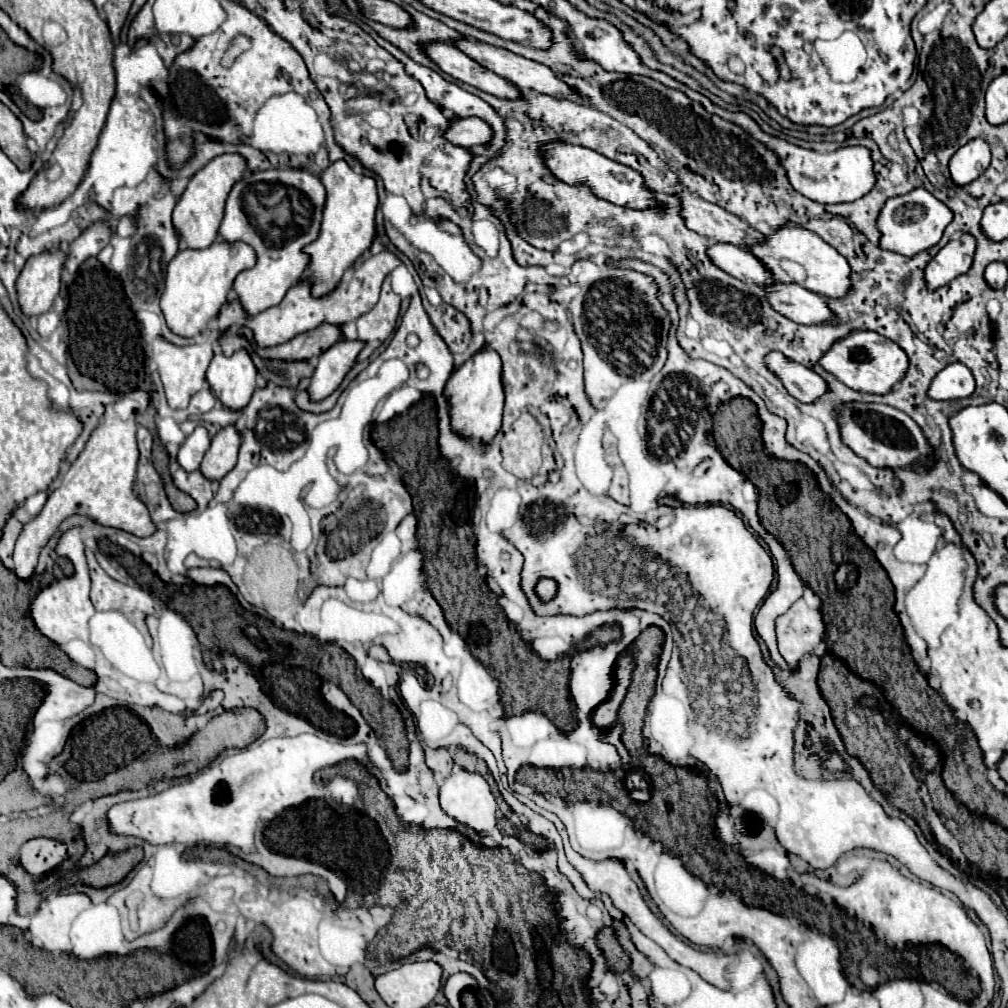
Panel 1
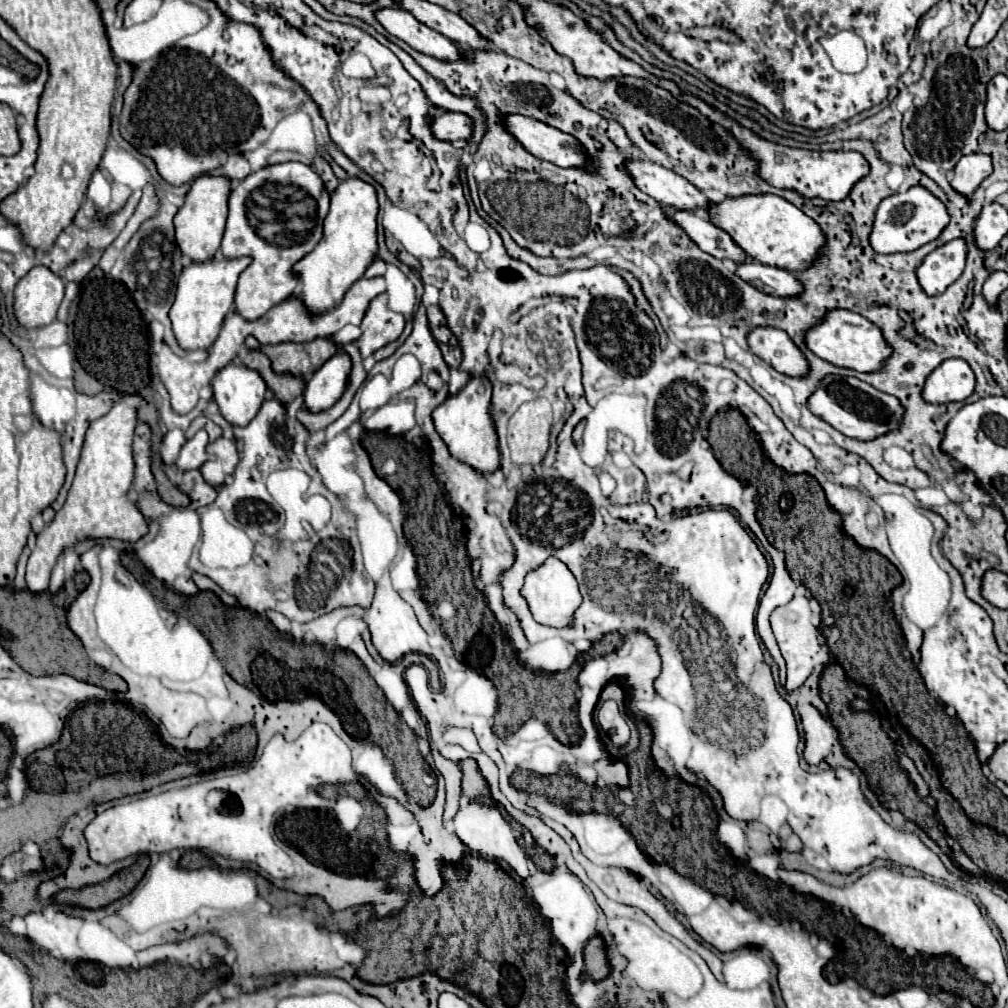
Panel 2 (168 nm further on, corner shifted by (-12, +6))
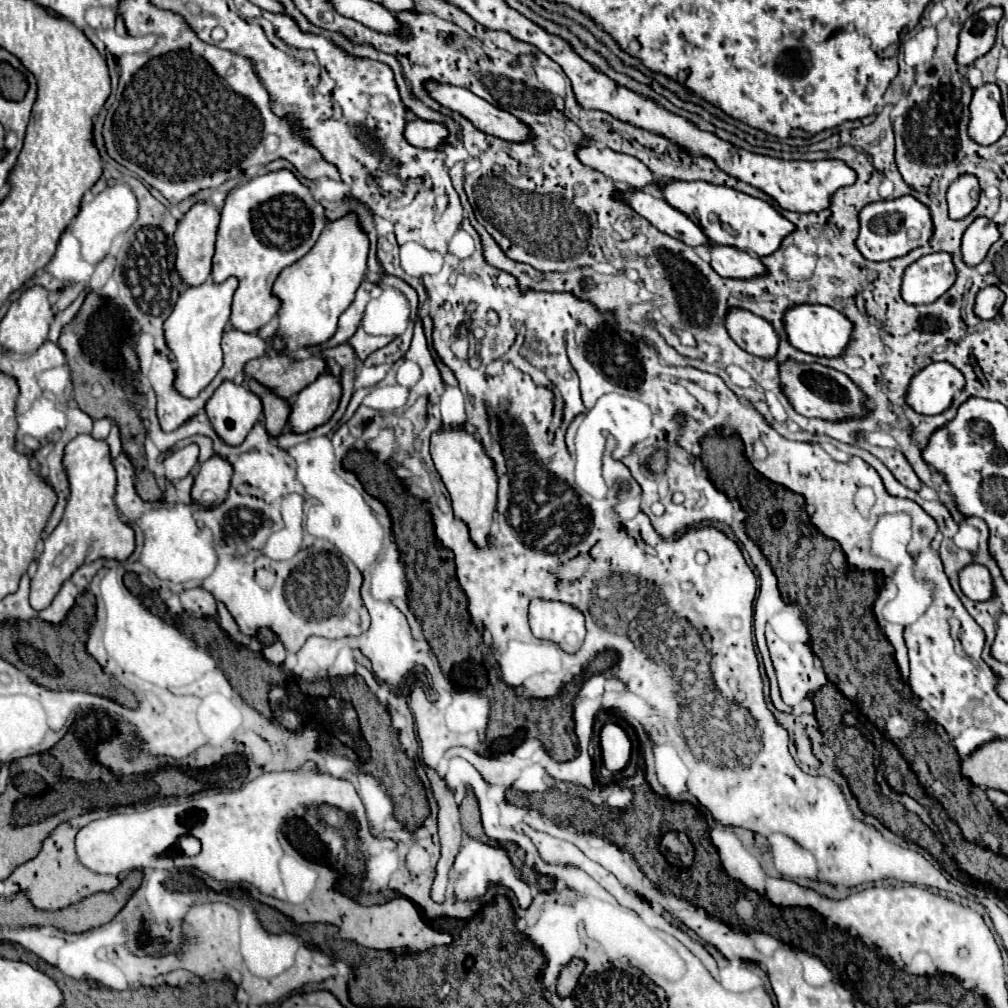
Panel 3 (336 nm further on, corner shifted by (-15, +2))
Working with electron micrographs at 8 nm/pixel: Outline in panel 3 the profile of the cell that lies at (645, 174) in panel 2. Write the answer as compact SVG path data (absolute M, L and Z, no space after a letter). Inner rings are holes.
M588 145L578 151L578 159L584 165L602 171L608 179L628 185L630 189L644 189L644 187L658 189L660 187L660 181L654 177L654 173L640 159L632 155Z

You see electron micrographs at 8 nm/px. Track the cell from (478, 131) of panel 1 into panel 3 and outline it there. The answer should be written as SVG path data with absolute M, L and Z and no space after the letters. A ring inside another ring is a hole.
M410 121L404 137L408 139L408 143L416 145L416 147L424 147L424 149L438 149L446 137L448 137L448 127L444 123L436 123L436 121Z

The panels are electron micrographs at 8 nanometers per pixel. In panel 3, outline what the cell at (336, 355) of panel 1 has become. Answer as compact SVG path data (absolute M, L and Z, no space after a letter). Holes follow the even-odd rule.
M326 371L312 385L300 391L300 395L292 399L292 413L290 413L292 431L306 433L314 427L324 425L338 409L340 397L342 397L340 379Z

